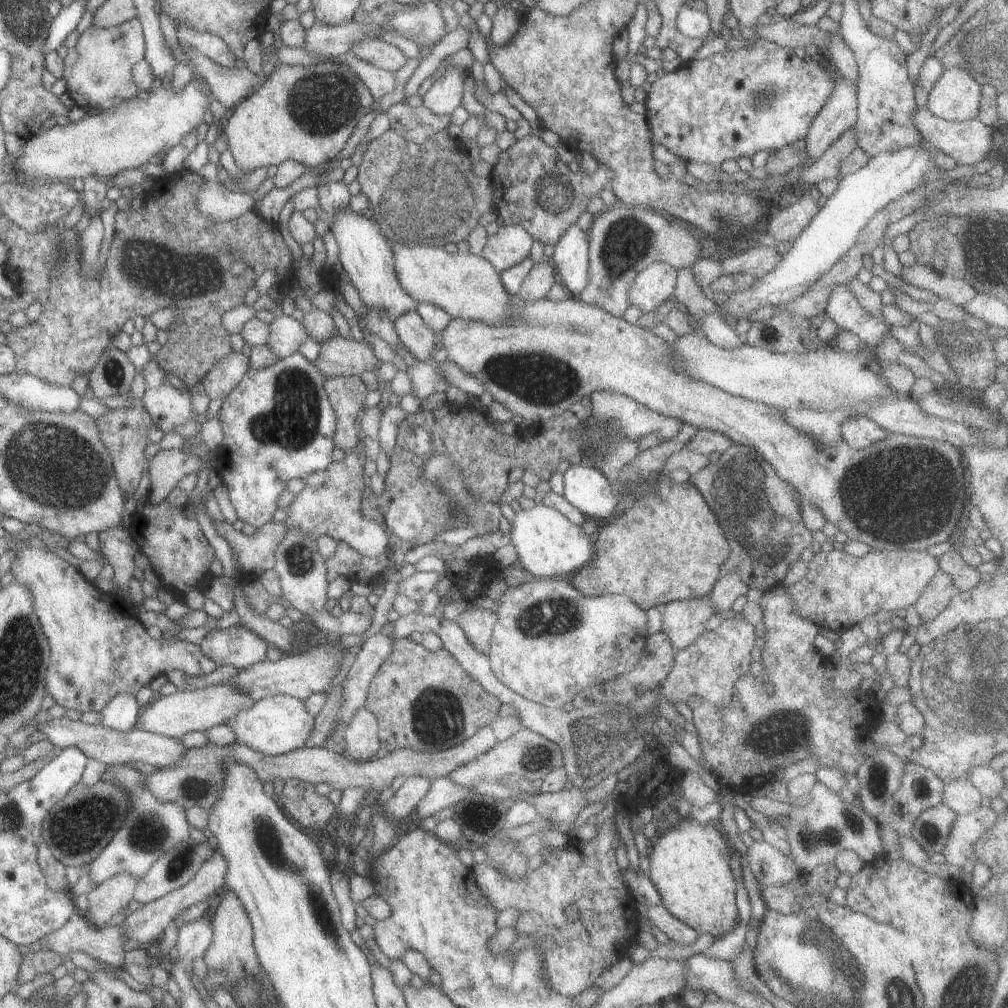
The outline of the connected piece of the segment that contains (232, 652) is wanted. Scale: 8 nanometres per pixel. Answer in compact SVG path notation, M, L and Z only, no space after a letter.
M243 625L208 630L199 641L203 656L216 665L229 665L237 670L265 659L266 643Z

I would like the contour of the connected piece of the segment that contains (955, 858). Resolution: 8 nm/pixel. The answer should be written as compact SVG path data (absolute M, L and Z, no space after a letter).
M981 806L971 814L956 816L954 820L939 853L945 863L959 866L959 862L967 860L967 854L972 850L973 842L981 836L981 832L995 822L995 814L989 808Z

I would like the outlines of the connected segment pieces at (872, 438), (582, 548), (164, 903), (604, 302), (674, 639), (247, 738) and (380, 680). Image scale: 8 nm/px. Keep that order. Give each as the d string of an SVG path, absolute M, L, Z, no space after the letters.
M863 416L849 417L839 425L840 440L852 449L862 449L889 434L875 421Z
M537 503L531 509L515 512L508 523L510 543L516 550L518 568L527 570L534 577L557 578L569 576L587 564L594 553L593 545L580 526L569 522L556 510Z
M213 851L211 856L203 861L197 872L183 886L164 894L158 899L141 905L141 908L130 912L119 924L124 940L132 938L137 940L140 946L146 947L149 944L156 944L162 937L163 930L173 918L187 909L191 904L203 901L208 896L215 895L217 889L224 884L226 862L217 851Z
M617 203L594 216L588 228L588 281L576 296L581 302L620 317L629 306L627 291L635 275L653 261L663 261L676 269L692 267L699 260L698 234L687 226L668 222L663 216L640 206Z
M707 596L669 601L659 608L662 628L675 650L691 644L703 631L703 623L716 613Z
M277 693L254 701L249 708L235 713L223 724L231 728L235 743L264 755L275 756L303 747L313 721L314 718L304 709L302 700Z
M405 637L392 642L387 658L371 677L363 707L376 716L380 746L387 752L395 749L431 752L448 749L475 734L481 726L497 718L499 706L500 702L473 682L450 652L443 647L428 651Z

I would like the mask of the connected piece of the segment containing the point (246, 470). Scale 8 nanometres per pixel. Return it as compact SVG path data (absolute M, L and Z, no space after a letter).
M297 351L283 358L277 359L273 364L260 369L247 369L235 388L226 394L224 398L213 406L213 415L220 422L223 438L215 449L214 469L220 478L222 485L227 489L227 498L234 510L237 519L243 523L251 524L258 529L263 524L271 521L271 515L276 510L275 502L279 493L284 490L285 483L291 478L303 478L313 471L323 470L331 462L331 450L333 431L335 428L334 410L331 408L326 392L322 387L325 378L321 376L312 362L305 360Z

